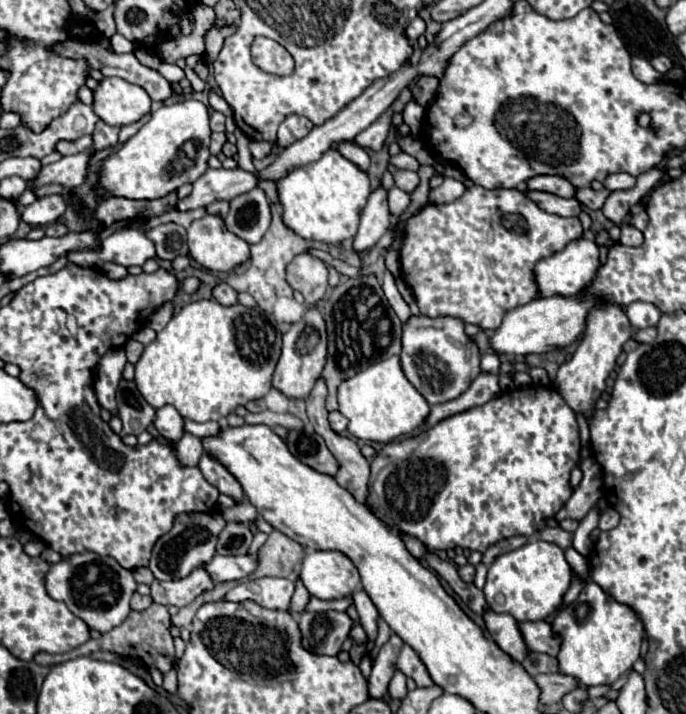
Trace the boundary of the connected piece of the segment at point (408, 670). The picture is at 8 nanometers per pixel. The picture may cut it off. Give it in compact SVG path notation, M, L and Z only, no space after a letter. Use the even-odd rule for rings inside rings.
M407 644L401 648L395 666L397 666L397 670L401 670L405 676L413 678L419 688L427 688L427 686L433 686L433 684L435 684L435 682L431 680L429 672L427 672L423 660L419 658L419 654L417 654L411 646L407 646Z

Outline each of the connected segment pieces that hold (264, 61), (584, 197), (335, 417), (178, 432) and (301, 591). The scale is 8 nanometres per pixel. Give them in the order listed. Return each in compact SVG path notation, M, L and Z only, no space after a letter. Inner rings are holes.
M255 38L251 52L255 66L259 66L269 74L287 76L293 72L293 56L275 40Z
M579 188L575 198L577 198L583 206L587 206L587 208L591 208L591 210L599 210L609 194L611 194L611 192L605 190L605 188L599 190L599 192L595 192L593 188Z
M329 412L329 424L337 434L345 434L347 430L347 418L341 412Z
M173 406L157 408L153 424L171 442L177 442L183 436L183 418Z
M297 578L297 580L295 580L295 594L293 594L293 598L291 598L289 612L291 612L291 614L301 614L301 612L305 612L309 600L311 600L311 594L309 594L307 588L303 586L303 582Z

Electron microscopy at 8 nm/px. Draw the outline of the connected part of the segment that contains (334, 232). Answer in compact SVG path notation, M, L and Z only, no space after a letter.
M327 150L317 162L291 170L283 182L277 182L277 190L283 222L287 222L287 226L291 226L301 238L323 244L337 244L357 234L363 206L371 194L367 172L343 158L337 150Z

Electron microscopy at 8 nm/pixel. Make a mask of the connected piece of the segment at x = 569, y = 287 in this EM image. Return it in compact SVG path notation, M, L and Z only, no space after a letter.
M579 238L575 242L569 242L561 252L555 252L549 258L543 258L535 264L533 274L535 274L535 282L537 282L537 292L541 298L547 296L575 296L579 294L595 276L599 268L599 248L595 246L593 240L585 240Z

